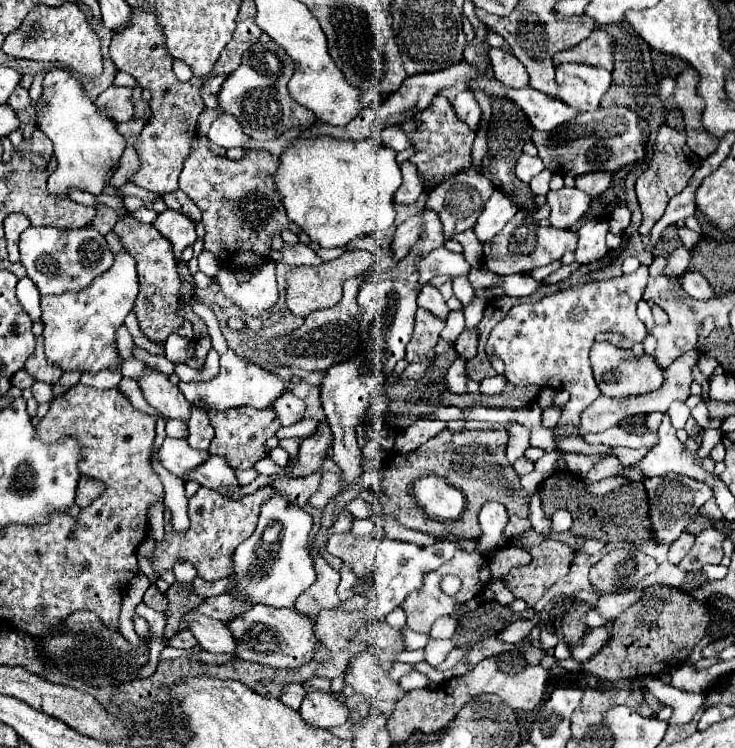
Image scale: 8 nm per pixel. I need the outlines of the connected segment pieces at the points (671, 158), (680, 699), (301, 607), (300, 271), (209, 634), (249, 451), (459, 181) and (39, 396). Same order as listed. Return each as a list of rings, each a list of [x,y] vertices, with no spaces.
[[[662,127],[660,133],[658,133],[658,139],[655,140],[654,152],[646,171],[636,179],[636,195],[638,195],[638,203],[640,203],[640,209],[642,209],[642,225],[640,225],[640,235],[648,235],[652,225],[664,215],[664,209],[670,201],[670,197],[674,197],[676,193],[680,193],[684,189],[684,185],[688,183],[688,179],[692,177],[692,173],[700,166],[701,159],[699,162],[692,162],[690,159],[694,159],[694,154],[689,149],[686,143],[686,135],[684,131],[676,131],[676,129],[670,129],[670,127]]]
[[[638,677],[638,681],[640,681],[640,687],[648,689],[662,703],[672,707],[672,719],[668,719],[668,725],[690,723],[702,705],[702,699],[706,698],[705,693],[682,693],[674,687],[666,687],[666,685],[662,685],[662,681],[658,677]]]
[[[316,557],[316,571],[318,579],[314,581],[314,585],[296,599],[294,607],[300,613],[318,615],[322,609],[340,607],[340,597],[336,593],[336,587],[340,583],[340,573],[334,571],[332,565],[326,563],[326,559],[322,557]]]
[[[354,249],[354,251],[346,251],[344,255],[340,255],[334,261],[326,261],[318,267],[304,267],[304,265],[294,267],[294,271],[288,275],[288,295],[286,295],[288,309],[298,317],[308,317],[314,311],[334,307],[342,299],[342,283],[350,277],[364,273],[372,263],[374,261],[372,261],[370,251]]]
[[[186,611],[184,619],[188,621],[188,627],[192,629],[202,649],[206,649],[208,653],[236,655],[236,641],[226,623],[214,621],[210,617],[196,617],[192,611]]]
[[[242,407],[242,409],[226,409],[226,411],[212,411],[208,413],[212,427],[216,429],[216,437],[210,445],[210,453],[212,455],[222,455],[226,457],[228,465],[232,465],[234,469],[250,469],[254,467],[256,461],[260,461],[262,457],[268,455],[268,451],[264,449],[264,443],[276,435],[276,431],[280,429],[280,421],[278,415],[272,409],[250,409],[250,407]]]
[[[468,169],[468,171],[462,171],[462,173],[454,175],[454,177],[446,179],[444,183],[436,185],[428,193],[426,207],[432,209],[434,213],[438,213],[438,217],[442,221],[442,235],[446,239],[452,239],[452,235],[474,227],[474,223],[480,217],[480,213],[482,213],[486,201],[490,199],[492,191],[494,191],[494,185],[490,183],[490,179],[486,179],[482,173],[478,173],[474,169]]]
[[[36,381],[36,383],[32,385],[32,393],[34,393],[34,399],[36,399],[38,403],[48,403],[48,401],[52,401],[52,385],[46,385],[46,383],[42,383],[42,381]]]

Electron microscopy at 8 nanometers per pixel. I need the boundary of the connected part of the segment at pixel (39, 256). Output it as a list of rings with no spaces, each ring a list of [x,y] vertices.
[[[92,225],[80,229],[56,227],[28,227],[20,237],[20,263],[26,267],[28,277],[38,287],[40,295],[60,295],[66,291],[82,291],[90,281],[112,267],[112,251]]]

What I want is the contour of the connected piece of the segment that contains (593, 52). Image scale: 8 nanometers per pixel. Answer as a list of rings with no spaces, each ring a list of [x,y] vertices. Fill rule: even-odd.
[[[592,31],[592,35],[582,41],[580,45],[576,45],[574,49],[566,49],[554,55],[554,63],[562,65],[562,63],[586,63],[592,67],[604,67],[608,71],[612,71],[614,67],[614,59],[612,59],[612,37],[606,31]]]

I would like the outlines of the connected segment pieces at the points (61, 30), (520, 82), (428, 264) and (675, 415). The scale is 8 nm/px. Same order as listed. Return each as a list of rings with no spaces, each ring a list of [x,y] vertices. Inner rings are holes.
[[[66,3],[62,7],[34,7],[22,21],[20,29],[6,37],[2,51],[18,59],[60,63],[66,69],[82,73],[86,79],[96,79],[102,75],[100,39],[78,3]]]
[[[490,47],[490,65],[494,69],[494,77],[506,87],[518,89],[528,85],[528,75],[524,65],[510,51]]]
[[[438,247],[430,251],[426,257],[422,257],[422,261],[418,261],[418,273],[420,273],[420,285],[424,285],[434,275],[446,275],[446,277],[468,275],[470,265],[466,263],[462,253],[452,253],[444,247]]]
[[[674,401],[674,403],[670,405],[670,419],[672,419],[672,425],[674,425],[676,429],[682,429],[682,427],[686,425],[688,417],[690,417],[690,409],[686,407],[686,403]]]

